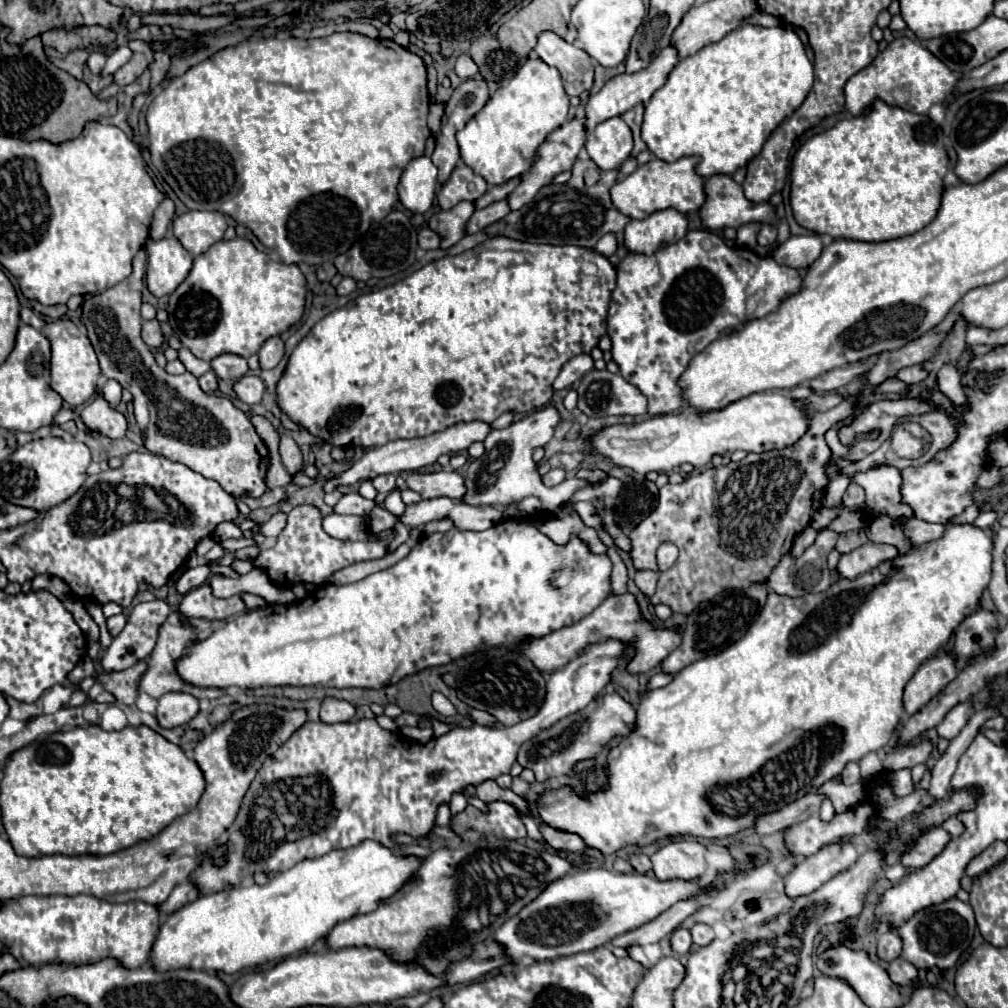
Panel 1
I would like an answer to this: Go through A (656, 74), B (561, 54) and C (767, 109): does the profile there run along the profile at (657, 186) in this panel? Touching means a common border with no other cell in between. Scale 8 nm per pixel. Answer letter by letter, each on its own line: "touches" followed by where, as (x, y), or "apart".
A: apart
B: apart
C: touches (683, 157)

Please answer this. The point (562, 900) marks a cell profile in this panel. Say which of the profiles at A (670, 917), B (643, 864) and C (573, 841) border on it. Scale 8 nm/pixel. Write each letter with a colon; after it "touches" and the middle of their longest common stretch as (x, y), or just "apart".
A: touches (652, 919)
B: touches (641, 873)
C: apart

